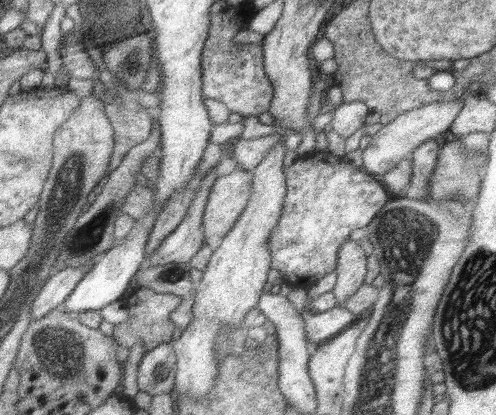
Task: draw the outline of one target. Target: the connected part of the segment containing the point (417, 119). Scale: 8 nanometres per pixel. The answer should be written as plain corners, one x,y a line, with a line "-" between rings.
457,98
457,100
451,100
451,102
427,104
427,106
421,106
421,108
399,114
391,124
385,124
377,134
371,136
371,142
363,150
363,166
361,166
361,170
381,178
385,172
395,168
399,164
399,160
409,156
417,146
421,146
423,142
435,138
441,132
447,132
451,128
453,120
461,114
463,104
465,104
463,98

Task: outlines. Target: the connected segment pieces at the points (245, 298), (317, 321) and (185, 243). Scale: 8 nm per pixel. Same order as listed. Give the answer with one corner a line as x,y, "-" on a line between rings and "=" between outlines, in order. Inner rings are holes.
279,140
271,146
263,162
249,172
253,176
251,196
239,220
225,234
201,274
201,280
193,294
193,320
189,324
189,330
185,330
175,342
169,342
173,356
177,358
175,388
171,392
173,398
177,398
181,392
199,398
213,388
213,380
217,378
217,358
213,356
213,344
217,344
217,330
221,328
221,324
241,324
241,320
245,320
245,316
255,310
255,302
263,294
261,288
267,282
267,272
271,268
269,234
273,232
275,224
283,214
283,204
287,196
287,182
283,170
285,152
285,140
=
331,308
331,310
323,312
323,314
305,312
303,314
305,340
307,340
307,344
321,346
321,344
329,342
331,338
335,338
337,334
341,334
343,330
351,328
357,320
359,318
355,318
345,308
=
213,166
203,180
197,182
197,192
193,198
193,204
189,206
185,218
179,222
179,226
161,242
157,252
151,258
145,258
141,268
157,266
157,264
187,264
201,246
205,246
205,230
203,230
203,212
209,200
211,186
217,182
217,166

